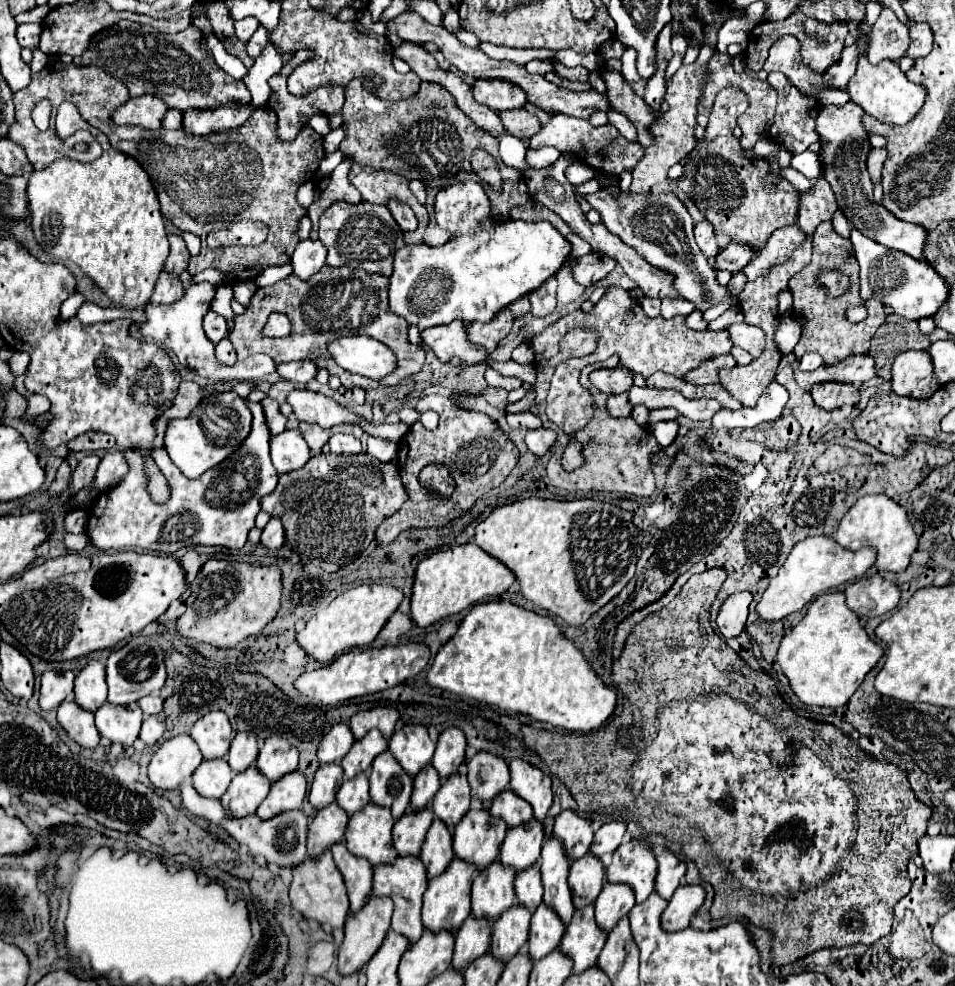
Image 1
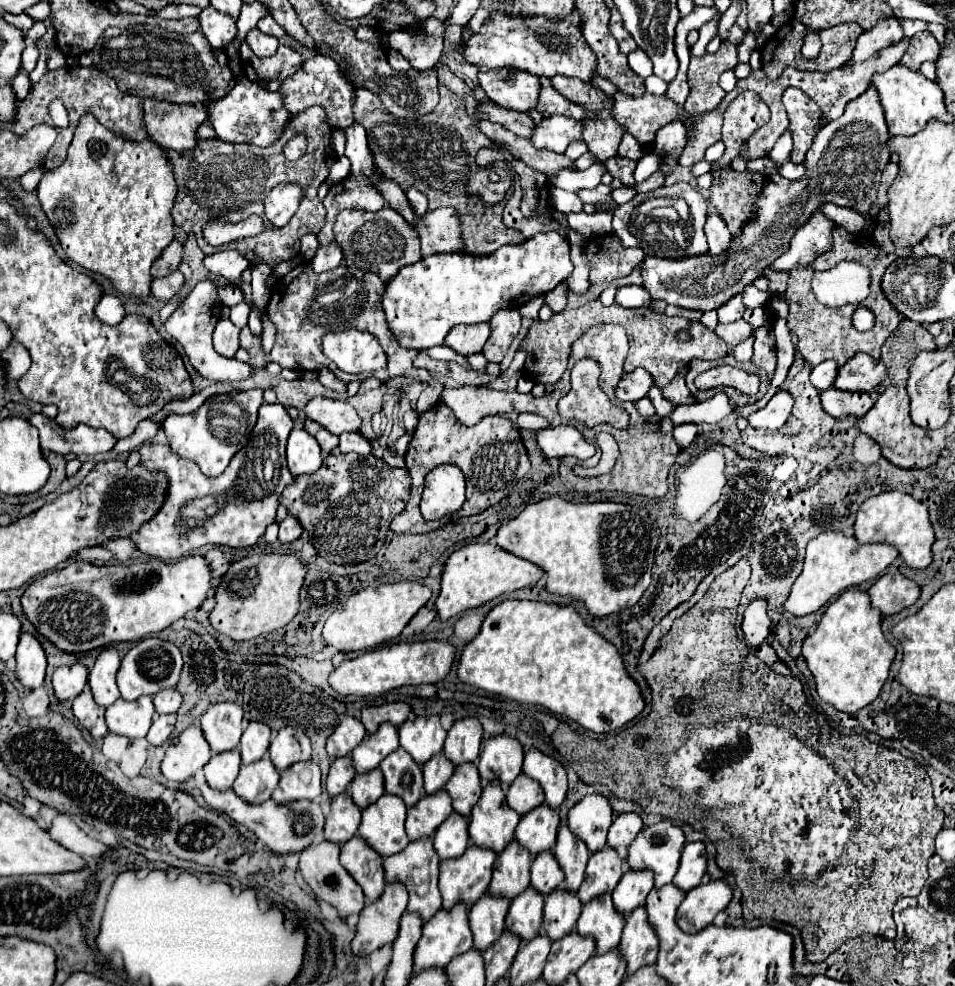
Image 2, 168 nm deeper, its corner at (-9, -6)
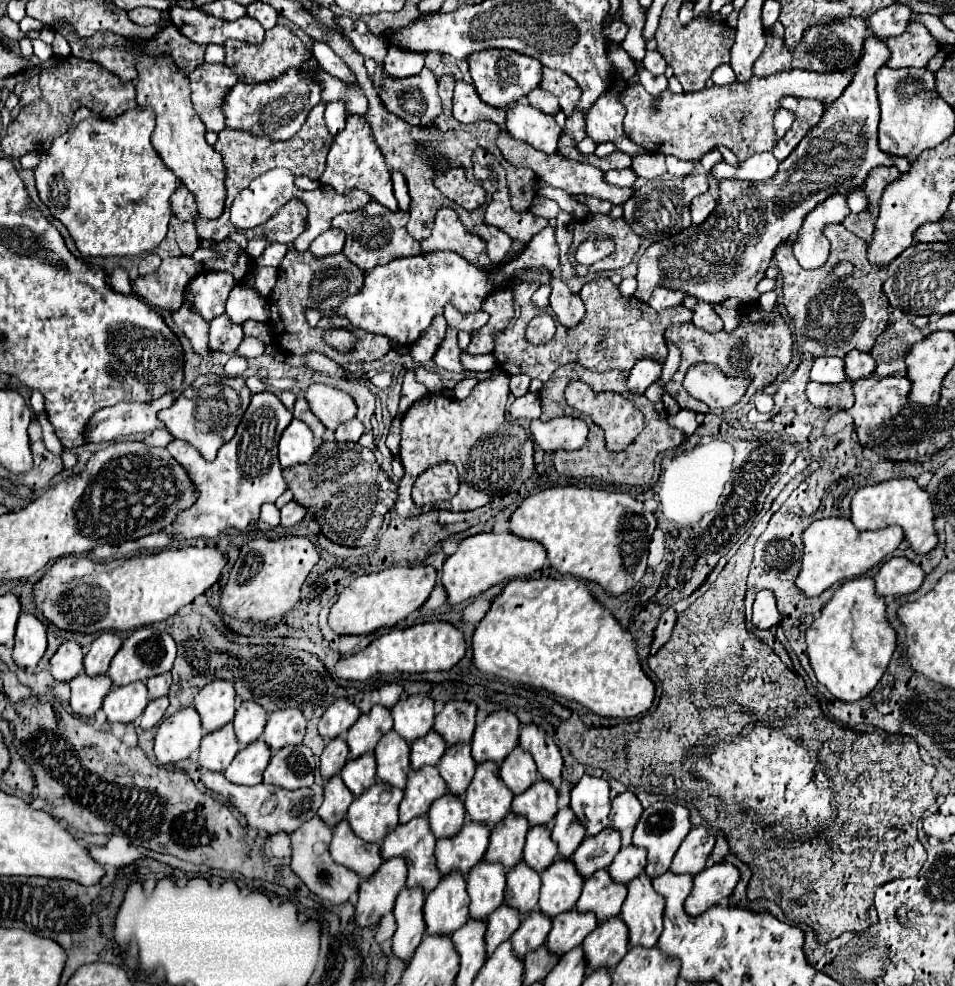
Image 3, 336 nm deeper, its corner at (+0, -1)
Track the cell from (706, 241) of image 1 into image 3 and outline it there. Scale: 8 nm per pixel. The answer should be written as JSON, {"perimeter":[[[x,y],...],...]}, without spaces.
{"perimeter":[[[710,192],[702,194],[702,196],[696,196],[692,202],[690,202],[690,216],[692,216],[692,224],[700,224],[708,218],[708,214],[714,210],[716,206],[716,200],[710,196]]]}

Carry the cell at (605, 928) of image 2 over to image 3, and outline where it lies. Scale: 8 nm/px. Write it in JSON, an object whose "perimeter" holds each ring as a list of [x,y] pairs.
{"perimeter":[[[598,870],[584,882],[582,896],[576,902],[576,908],[580,912],[594,912],[598,922],[604,922],[608,918],[618,916],[624,900],[626,886],[614,884],[614,880],[610,880],[608,870]]]}

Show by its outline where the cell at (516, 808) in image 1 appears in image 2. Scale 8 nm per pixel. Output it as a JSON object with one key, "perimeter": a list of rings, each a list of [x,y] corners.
{"perimeter":[[[523,773],[507,789],[507,805],[513,811],[517,811],[519,815],[529,813],[531,809],[535,809],[543,803],[545,803],[545,799],[543,799],[543,791],[541,791],[539,783],[535,783],[533,779],[529,779]]]}

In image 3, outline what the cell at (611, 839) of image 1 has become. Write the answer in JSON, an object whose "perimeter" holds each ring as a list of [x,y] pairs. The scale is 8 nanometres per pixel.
{"perimeter":[[[626,790],[622,794],[618,794],[612,800],[612,812],[610,812],[610,824],[616,830],[624,830],[624,828],[632,828],[638,818],[642,814],[642,804],[636,798],[636,794],[632,790]]]}

